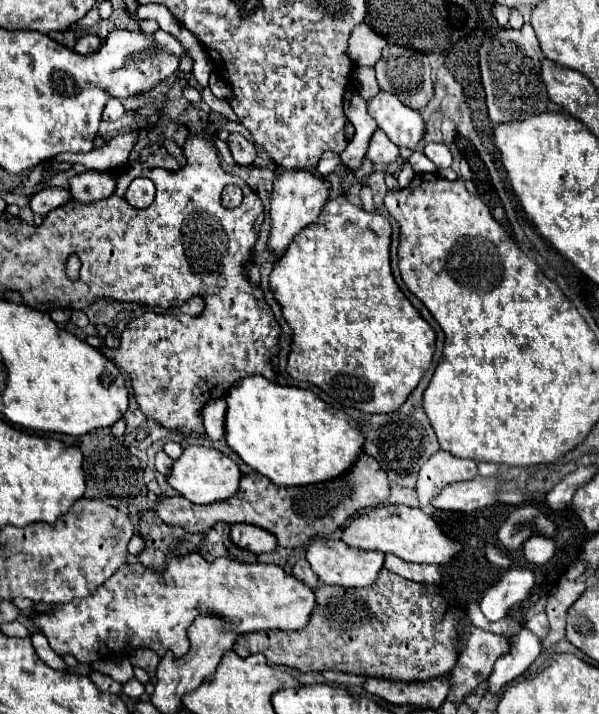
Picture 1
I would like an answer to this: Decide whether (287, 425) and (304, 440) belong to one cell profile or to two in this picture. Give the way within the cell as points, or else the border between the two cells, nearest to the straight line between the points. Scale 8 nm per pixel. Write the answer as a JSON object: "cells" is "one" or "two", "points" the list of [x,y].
{"cells":"one","points":[[300,430]]}

